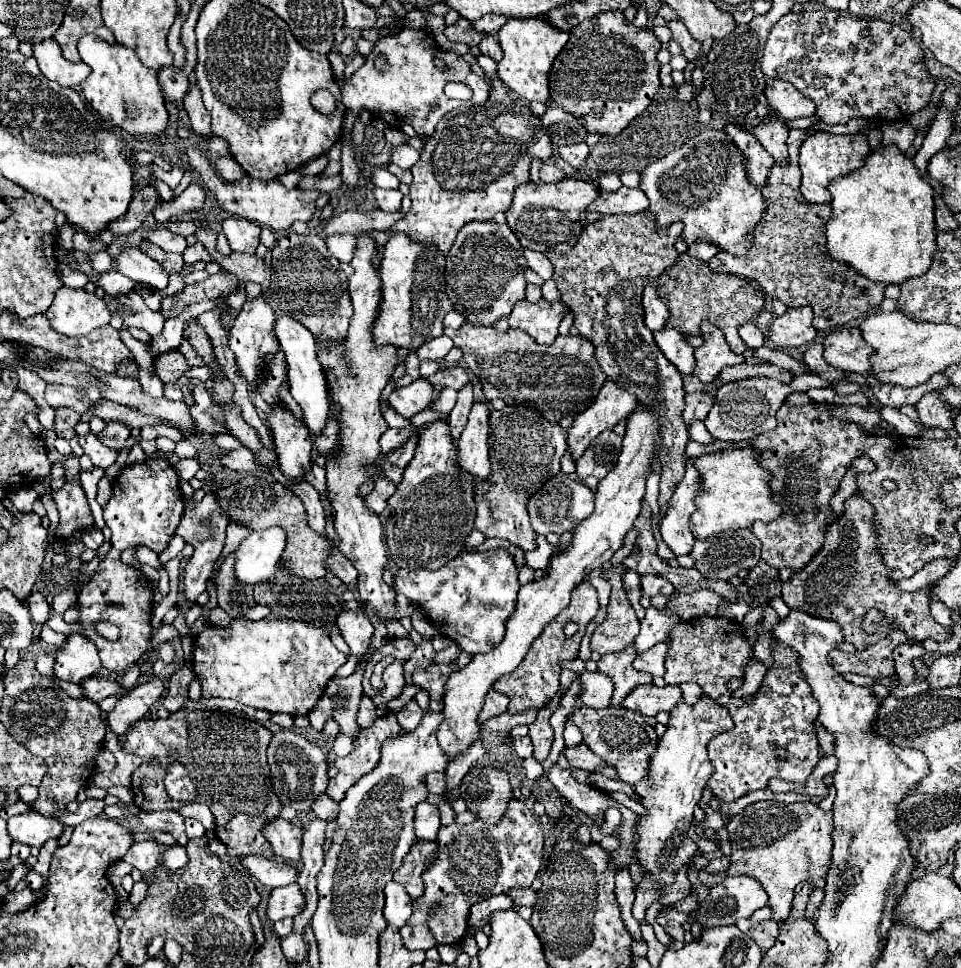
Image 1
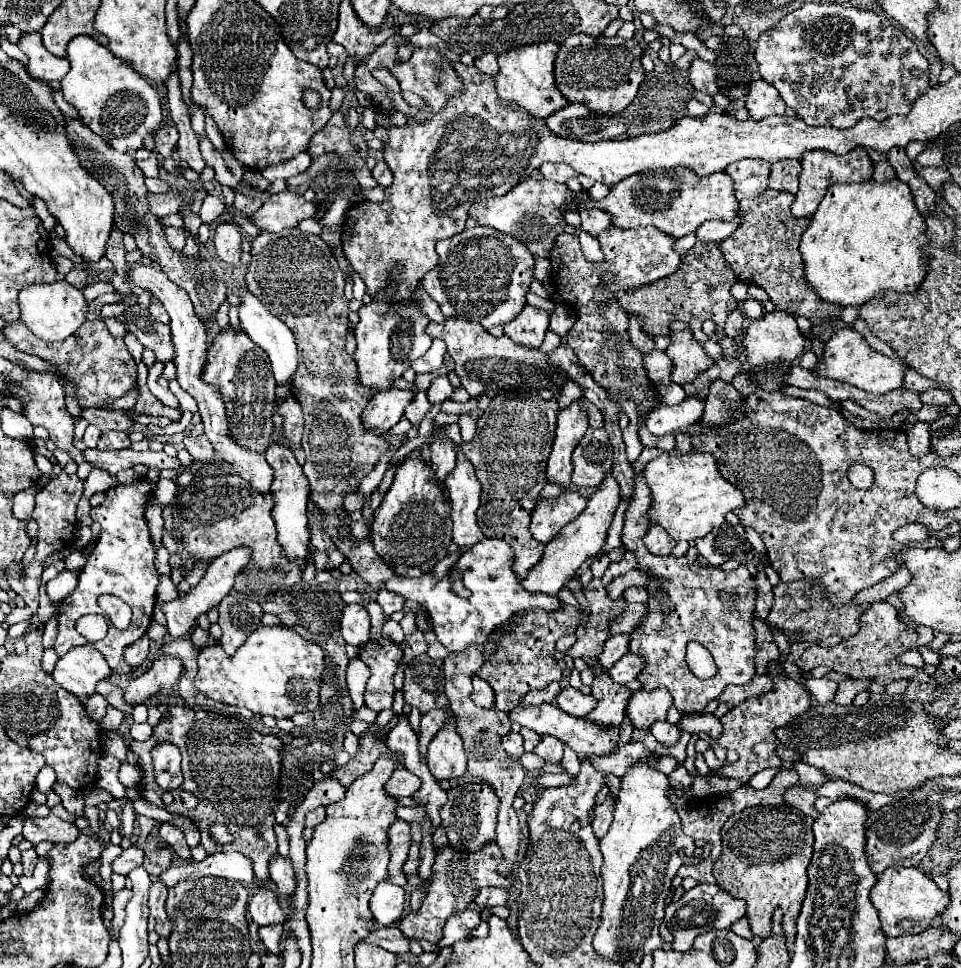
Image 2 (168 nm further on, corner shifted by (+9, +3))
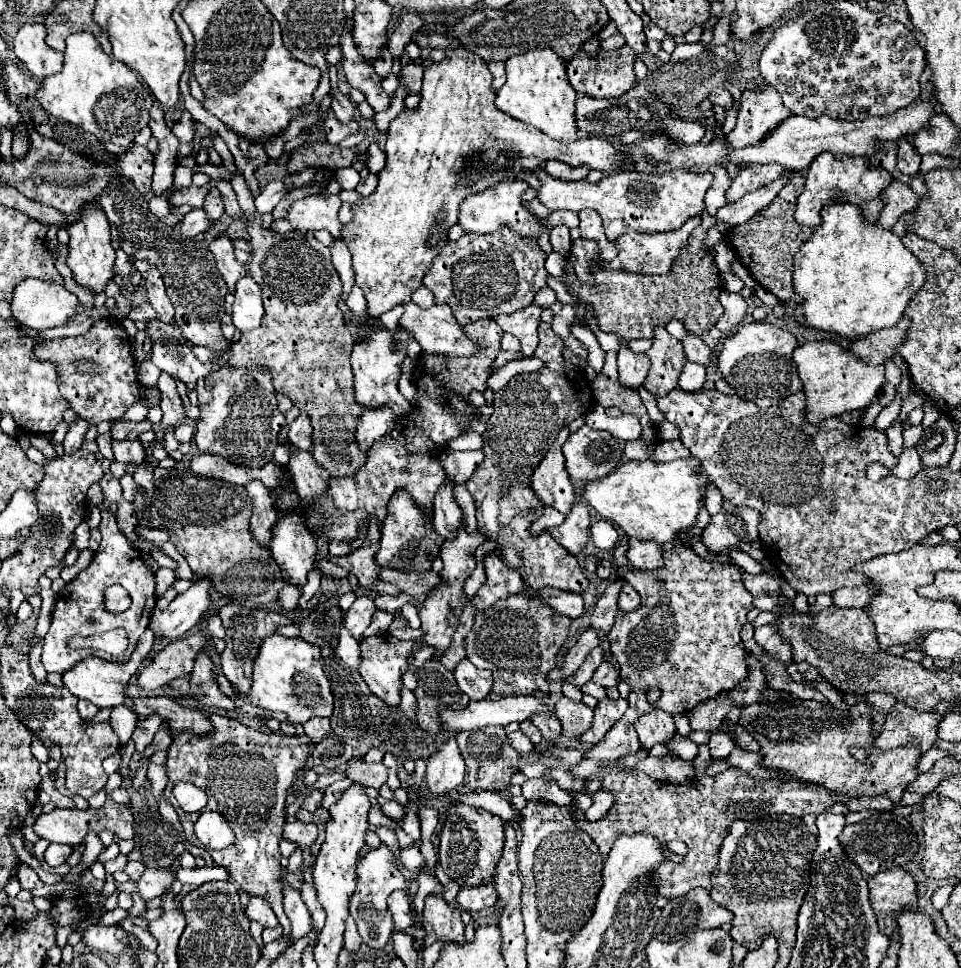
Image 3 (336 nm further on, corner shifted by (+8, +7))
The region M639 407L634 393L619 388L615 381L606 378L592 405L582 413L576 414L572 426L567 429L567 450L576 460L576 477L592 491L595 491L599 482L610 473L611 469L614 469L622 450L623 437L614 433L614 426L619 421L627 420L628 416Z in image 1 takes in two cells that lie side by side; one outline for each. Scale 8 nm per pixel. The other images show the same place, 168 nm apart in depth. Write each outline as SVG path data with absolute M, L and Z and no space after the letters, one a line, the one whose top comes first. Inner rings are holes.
M606 378L606 382L602 384L602 389L600 389L592 405L589 405L588 409L583 410L582 413L576 414L572 426L567 429L568 452L575 460L578 460L595 437L601 435L603 431L613 430L619 421L627 420L628 416L639 407L634 393L628 391L628 389L619 388L615 381Z
M606 430L595 437L590 446L576 460L576 477L586 487L595 491L597 485L614 469L615 462L622 450L623 437L614 433L614 430Z

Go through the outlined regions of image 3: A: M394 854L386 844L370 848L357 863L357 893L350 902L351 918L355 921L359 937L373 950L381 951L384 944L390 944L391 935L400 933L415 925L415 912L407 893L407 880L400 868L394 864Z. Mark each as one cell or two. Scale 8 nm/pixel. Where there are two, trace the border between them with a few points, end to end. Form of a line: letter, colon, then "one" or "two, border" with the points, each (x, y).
A: two, border (406, 889), (398, 888), (386, 899), (386, 907), (391, 917), (393, 932)

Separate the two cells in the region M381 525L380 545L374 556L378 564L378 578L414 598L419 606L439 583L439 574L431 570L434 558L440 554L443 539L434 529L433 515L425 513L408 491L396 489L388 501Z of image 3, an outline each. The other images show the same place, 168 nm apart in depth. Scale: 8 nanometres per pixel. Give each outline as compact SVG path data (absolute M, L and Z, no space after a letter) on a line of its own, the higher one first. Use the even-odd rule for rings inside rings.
M396 489L388 501L387 513L381 525L380 545L374 556L378 567L414 573L432 570L432 562L440 554L443 539L434 529L433 515L425 513L412 494L404 489Z
M378 567L378 578L382 582L396 586L400 589L400 592L414 598L418 606L439 583L439 574L433 571L414 573Z

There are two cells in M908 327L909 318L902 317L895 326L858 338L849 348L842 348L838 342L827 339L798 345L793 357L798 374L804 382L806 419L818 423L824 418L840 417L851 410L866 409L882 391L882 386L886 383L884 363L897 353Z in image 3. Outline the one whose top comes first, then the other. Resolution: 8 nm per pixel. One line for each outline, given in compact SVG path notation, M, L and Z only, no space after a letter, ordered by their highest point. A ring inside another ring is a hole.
M902 317L891 328L858 338L849 346L849 350L870 365L884 364L897 353L897 348L904 341L908 327L910 327L909 318Z
M821 340L798 345L793 353L798 374L804 382L806 393L806 419L818 423L824 418L840 417L851 410L866 409L886 383L885 364L870 365L857 358L849 348L842 348L838 342Z

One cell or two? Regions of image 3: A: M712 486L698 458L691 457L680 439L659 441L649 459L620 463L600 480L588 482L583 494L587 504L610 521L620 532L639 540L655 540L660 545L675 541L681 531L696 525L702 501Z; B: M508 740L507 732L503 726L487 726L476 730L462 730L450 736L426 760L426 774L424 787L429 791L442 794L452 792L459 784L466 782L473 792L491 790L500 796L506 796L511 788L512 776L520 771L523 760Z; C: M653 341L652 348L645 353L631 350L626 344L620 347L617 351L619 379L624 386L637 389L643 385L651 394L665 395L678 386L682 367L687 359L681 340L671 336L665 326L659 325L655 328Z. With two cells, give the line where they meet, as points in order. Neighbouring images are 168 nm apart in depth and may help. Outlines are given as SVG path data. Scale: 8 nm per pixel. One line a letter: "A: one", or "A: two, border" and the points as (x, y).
A: two, border (690, 457), (686, 456), (661, 461), (649, 459)
B: two, border (456, 738), (459, 753), (465, 766), (465, 781)
C: two, border (645, 352), (649, 359), (649, 365), (643, 384)

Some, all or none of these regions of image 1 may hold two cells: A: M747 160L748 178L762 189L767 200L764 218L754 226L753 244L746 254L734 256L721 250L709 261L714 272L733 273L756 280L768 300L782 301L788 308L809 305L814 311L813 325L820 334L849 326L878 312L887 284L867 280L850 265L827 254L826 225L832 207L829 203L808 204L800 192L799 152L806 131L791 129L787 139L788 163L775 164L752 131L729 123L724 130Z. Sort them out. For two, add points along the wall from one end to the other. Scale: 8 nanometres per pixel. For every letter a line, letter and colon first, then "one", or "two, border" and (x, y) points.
A: two, border (775, 164), (770, 168), (763, 188)

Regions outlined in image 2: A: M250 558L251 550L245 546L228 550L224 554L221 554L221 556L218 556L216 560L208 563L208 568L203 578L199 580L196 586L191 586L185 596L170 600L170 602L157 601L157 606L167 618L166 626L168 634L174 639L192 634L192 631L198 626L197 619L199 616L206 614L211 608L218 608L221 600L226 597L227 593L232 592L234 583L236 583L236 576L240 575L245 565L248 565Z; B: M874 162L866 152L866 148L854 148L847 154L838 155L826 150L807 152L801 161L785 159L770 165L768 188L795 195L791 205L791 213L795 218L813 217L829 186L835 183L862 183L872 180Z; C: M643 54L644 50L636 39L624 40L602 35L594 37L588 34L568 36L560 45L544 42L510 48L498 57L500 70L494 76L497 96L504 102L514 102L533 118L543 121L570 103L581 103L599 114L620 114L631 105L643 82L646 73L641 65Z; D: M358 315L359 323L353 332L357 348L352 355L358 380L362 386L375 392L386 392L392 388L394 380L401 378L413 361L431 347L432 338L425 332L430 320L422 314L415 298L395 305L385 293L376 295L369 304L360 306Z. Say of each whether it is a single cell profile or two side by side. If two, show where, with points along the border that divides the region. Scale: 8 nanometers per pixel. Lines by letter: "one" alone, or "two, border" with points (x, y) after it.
A: one
B: two, border (800, 161), (801, 171), (798, 176), (796, 195)
C: two, border (560, 45), (554, 60), (553, 77), (556, 87), (569, 103)
D: one

